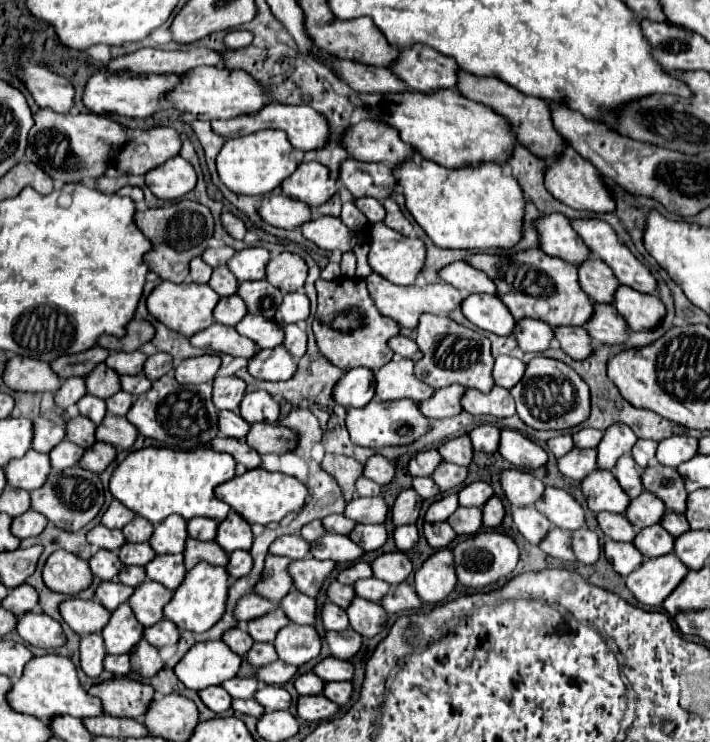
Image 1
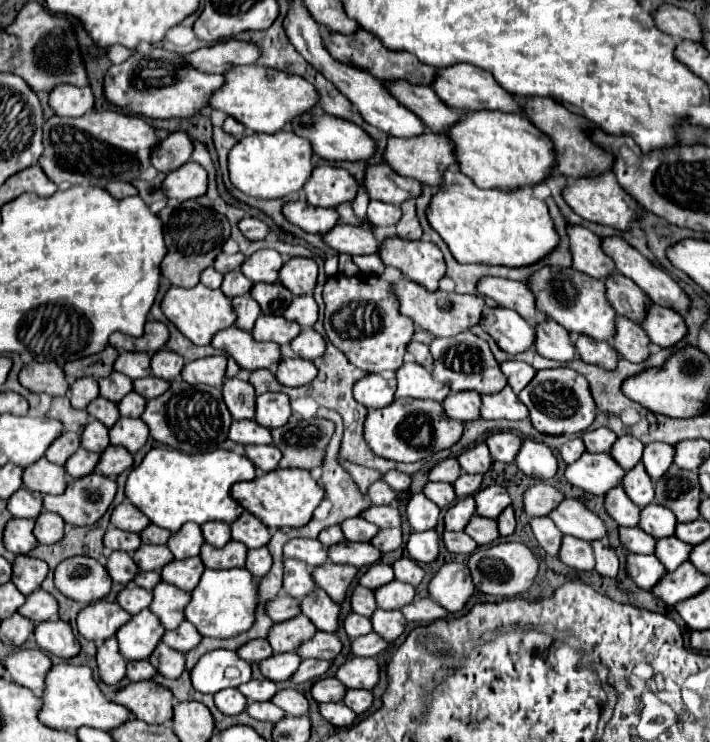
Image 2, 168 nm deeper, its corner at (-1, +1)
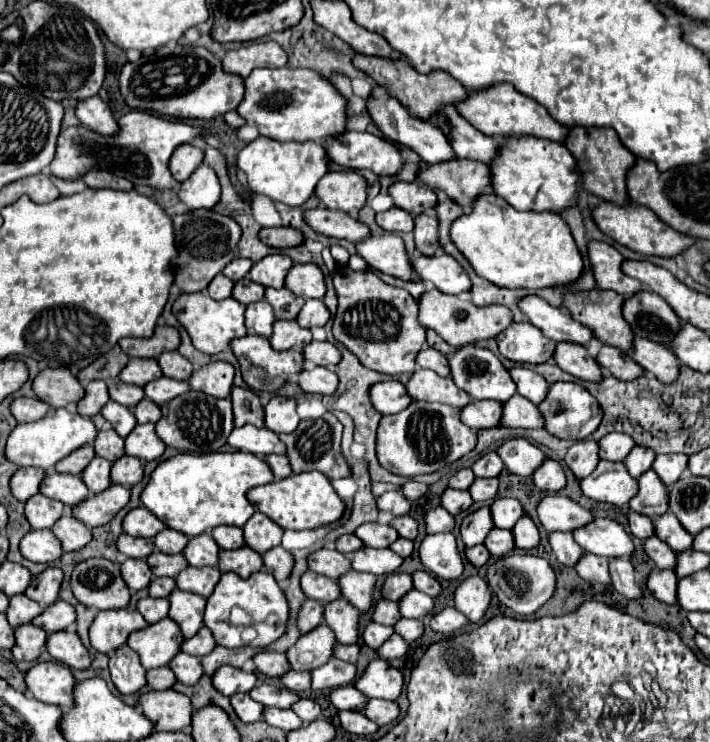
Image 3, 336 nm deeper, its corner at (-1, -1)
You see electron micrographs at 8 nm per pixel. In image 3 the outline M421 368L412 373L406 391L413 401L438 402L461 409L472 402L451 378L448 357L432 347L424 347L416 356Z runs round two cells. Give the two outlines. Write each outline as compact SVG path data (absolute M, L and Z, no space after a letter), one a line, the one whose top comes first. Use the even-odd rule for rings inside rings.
M424 347L416 356L417 365L421 368L430 369L443 377L451 377L448 357L432 347Z
M430 369L415 370L405 385L413 401L438 402L458 409L472 402L470 395L460 390L451 377L440 376Z

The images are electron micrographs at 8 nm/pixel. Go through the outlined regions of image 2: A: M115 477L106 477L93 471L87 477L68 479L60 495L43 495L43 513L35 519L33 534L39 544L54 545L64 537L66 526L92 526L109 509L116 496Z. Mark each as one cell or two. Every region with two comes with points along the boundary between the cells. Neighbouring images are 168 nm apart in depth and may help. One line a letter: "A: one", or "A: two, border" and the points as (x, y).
A: two, border (43, 509), (45, 508), (57, 513), (66, 525)

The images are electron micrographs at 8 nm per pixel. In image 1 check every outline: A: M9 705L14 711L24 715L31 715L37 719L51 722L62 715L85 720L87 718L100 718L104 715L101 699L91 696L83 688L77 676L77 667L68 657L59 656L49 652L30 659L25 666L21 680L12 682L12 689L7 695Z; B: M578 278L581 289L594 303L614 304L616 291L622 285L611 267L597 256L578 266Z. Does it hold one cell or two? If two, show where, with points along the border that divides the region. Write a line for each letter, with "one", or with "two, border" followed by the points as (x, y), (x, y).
A: one
B: one

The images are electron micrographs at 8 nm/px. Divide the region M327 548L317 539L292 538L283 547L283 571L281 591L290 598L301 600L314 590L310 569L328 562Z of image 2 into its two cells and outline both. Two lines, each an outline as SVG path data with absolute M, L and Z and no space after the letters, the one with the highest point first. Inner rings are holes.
M292 538L283 547L283 557L295 558L305 562L309 569L325 565L328 562L327 548L317 539Z
M283 557L284 577L281 591L290 598L301 600L314 590L314 580L305 562Z

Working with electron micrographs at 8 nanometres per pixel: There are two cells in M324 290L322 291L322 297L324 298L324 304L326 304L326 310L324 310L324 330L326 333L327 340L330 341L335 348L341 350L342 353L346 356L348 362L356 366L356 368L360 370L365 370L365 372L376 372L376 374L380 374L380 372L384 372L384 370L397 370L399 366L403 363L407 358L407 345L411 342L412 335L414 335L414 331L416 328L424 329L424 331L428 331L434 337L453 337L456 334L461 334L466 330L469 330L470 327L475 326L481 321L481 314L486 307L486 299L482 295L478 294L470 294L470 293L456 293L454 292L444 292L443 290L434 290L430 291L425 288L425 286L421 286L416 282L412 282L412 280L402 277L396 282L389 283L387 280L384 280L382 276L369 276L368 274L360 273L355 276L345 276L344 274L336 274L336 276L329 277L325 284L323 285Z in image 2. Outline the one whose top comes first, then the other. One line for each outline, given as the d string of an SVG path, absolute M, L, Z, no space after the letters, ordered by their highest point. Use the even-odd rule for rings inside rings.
M360 273L355 276L336 274L329 277L323 285L322 297L326 310L324 310L324 330L327 340L335 348L341 350L348 362L365 372L384 372L384 370L397 370L407 358L407 345L411 342L416 329L414 322L399 312L397 295L393 294L391 283L382 276L369 276Z
M402 277L391 283L393 294L397 295L399 312L410 318L415 327L428 331L434 337L453 337L461 334L481 321L481 314L486 307L486 299L482 295L470 293L430 291L412 280Z

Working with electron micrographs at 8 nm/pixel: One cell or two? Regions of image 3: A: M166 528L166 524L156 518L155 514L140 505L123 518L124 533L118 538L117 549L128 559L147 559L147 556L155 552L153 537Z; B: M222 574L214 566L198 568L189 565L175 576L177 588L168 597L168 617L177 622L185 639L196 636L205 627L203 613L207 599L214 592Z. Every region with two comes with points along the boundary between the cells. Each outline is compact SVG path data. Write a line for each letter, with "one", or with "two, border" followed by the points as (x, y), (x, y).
A: two, border (124, 533), (138, 536), (152, 539)
B: two, border (177, 588), (198, 593), (207, 598)

